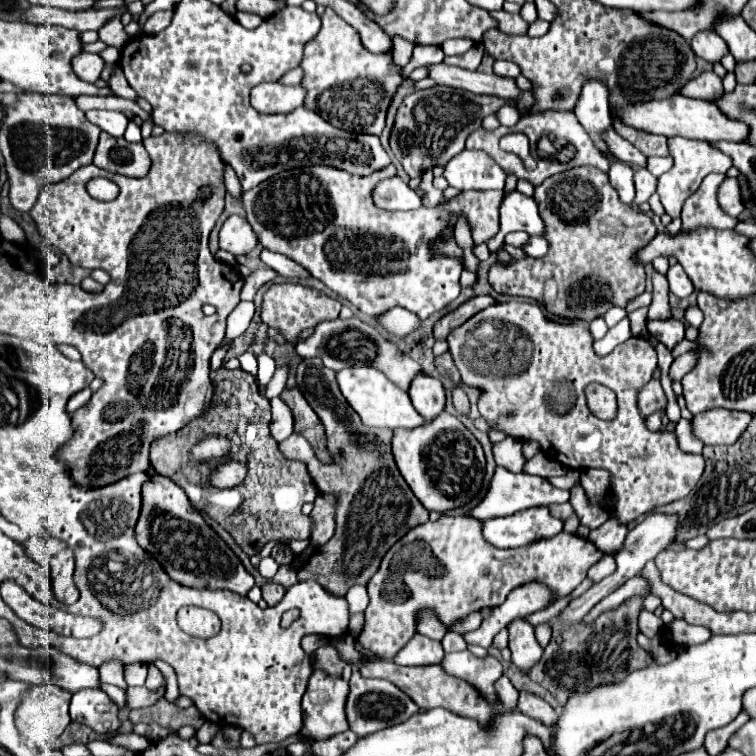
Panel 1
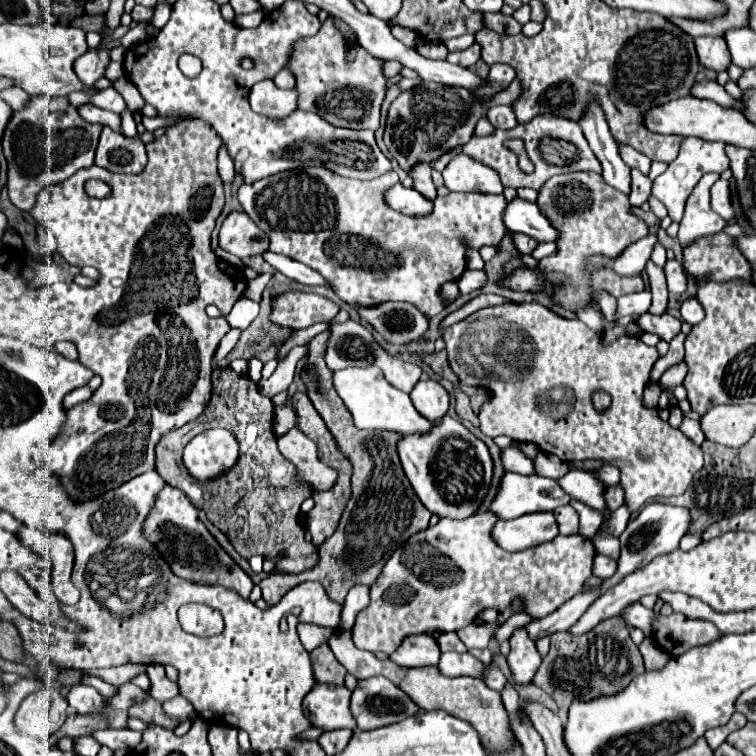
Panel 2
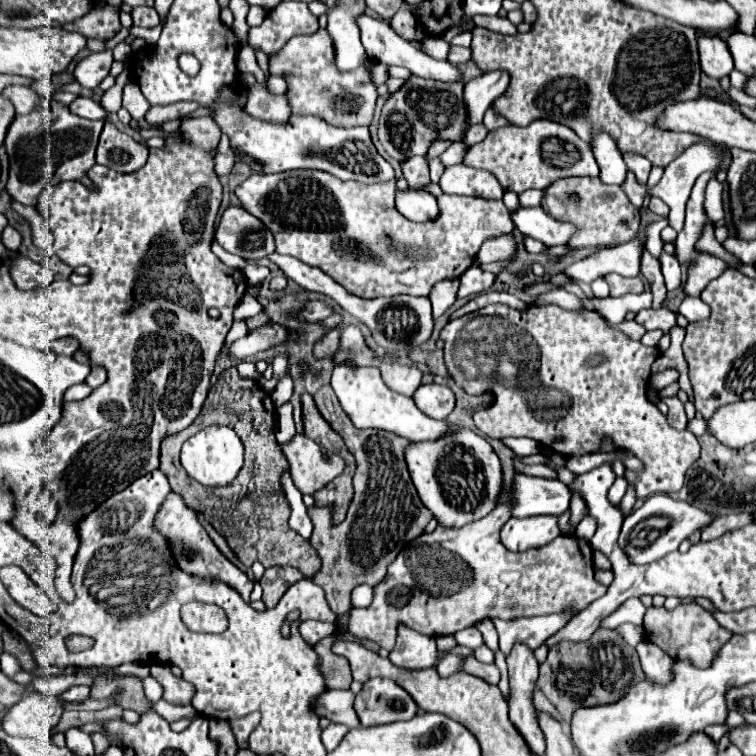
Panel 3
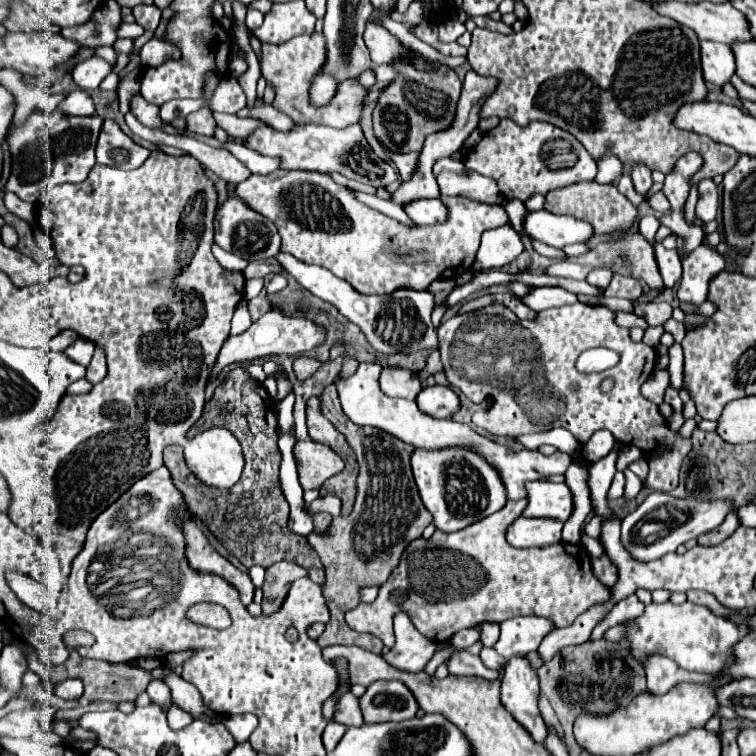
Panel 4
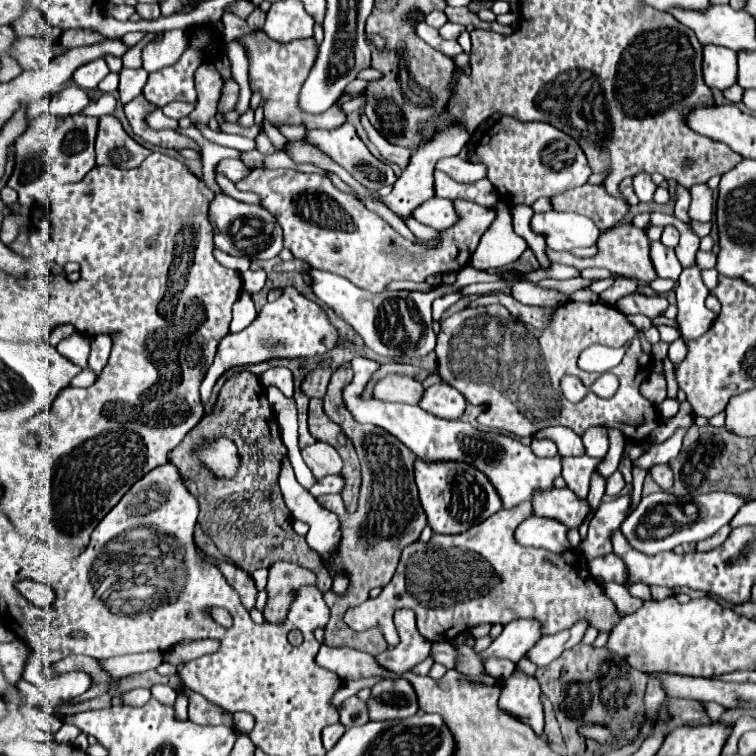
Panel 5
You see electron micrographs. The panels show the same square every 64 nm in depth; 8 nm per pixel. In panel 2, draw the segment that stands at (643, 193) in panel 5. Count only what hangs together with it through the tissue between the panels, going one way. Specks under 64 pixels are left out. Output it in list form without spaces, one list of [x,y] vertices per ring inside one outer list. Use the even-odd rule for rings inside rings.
[[[618,144],[618,152],[620,158],[630,166],[630,168],[638,168],[640,172],[648,172],[650,170],[650,158],[646,158],[642,152],[634,150],[628,144]]]

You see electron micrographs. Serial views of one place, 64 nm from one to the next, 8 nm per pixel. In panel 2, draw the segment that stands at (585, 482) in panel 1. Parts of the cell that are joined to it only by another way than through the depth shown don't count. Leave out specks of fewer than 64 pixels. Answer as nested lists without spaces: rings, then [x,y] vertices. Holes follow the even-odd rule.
[[[606,465],[603,468],[592,470],[603,483],[605,489],[618,484],[620,471],[614,466]]]

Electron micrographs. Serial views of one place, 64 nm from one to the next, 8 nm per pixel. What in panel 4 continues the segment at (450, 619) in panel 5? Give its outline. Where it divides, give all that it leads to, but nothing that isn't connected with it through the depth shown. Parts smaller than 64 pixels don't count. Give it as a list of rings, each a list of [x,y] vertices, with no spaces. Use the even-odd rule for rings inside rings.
[[[508,500],[506,506],[484,520],[462,528],[458,532],[440,532],[436,530],[428,540],[416,538],[400,556],[400,564],[392,570],[392,576],[378,590],[378,598],[372,604],[360,604],[354,610],[346,612],[346,622],[356,632],[368,632],[384,642],[384,646],[392,648],[394,632],[392,620],[398,610],[406,612],[412,618],[412,624],[418,632],[428,636],[434,642],[450,640],[452,634],[464,628],[474,628],[482,622],[504,622],[516,616],[544,616],[554,620],[556,628],[572,624],[576,616],[586,612],[596,602],[604,602],[610,596],[610,588],[600,584],[592,574],[590,554],[582,544],[558,542],[546,548],[512,548],[504,532],[510,522],[514,522],[516,508],[514,500]]]

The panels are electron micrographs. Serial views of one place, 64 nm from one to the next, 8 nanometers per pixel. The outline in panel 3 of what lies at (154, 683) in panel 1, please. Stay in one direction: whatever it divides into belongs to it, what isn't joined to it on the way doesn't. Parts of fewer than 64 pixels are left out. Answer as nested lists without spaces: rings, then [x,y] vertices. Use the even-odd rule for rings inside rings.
[[[150,664],[150,676],[162,686],[164,690],[164,700],[166,702],[172,702],[172,704],[190,704],[192,700],[192,684],[184,682],[184,680],[178,680],[168,664]]]

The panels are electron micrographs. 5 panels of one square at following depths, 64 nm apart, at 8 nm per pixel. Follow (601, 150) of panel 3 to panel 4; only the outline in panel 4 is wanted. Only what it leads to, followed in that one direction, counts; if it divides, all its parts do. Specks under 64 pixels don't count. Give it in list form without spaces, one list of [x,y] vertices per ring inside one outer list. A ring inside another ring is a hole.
[[[606,152],[604,156],[600,156],[596,182],[598,184],[614,184],[620,176],[622,176],[622,162],[612,152]]]

